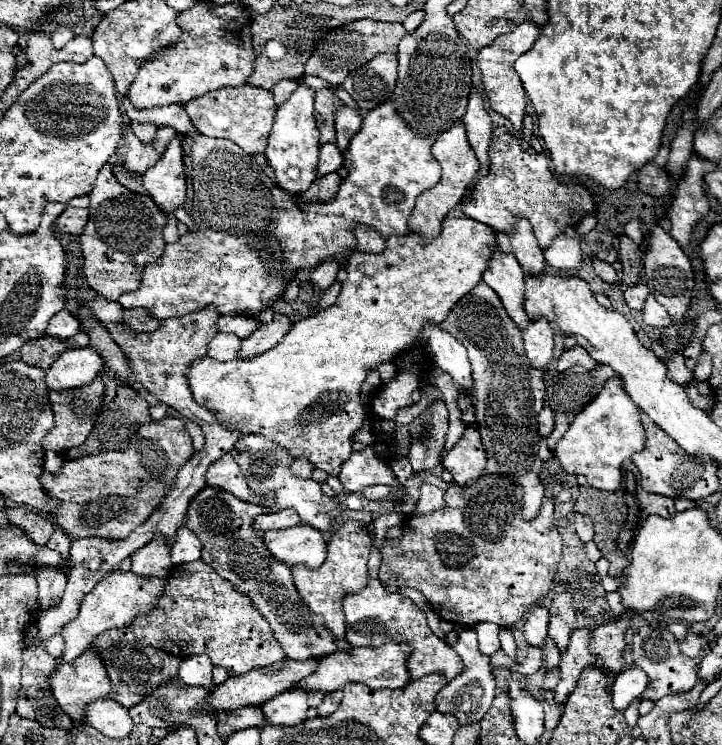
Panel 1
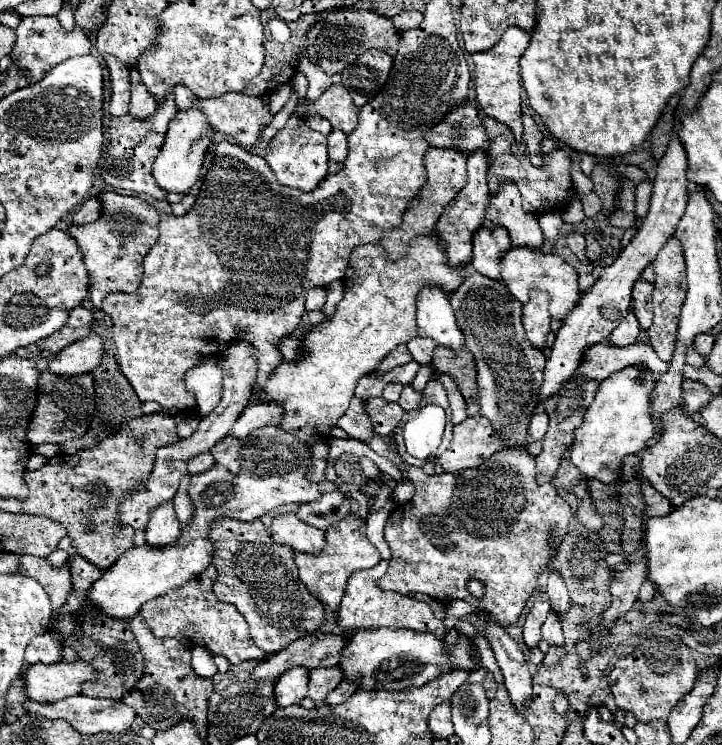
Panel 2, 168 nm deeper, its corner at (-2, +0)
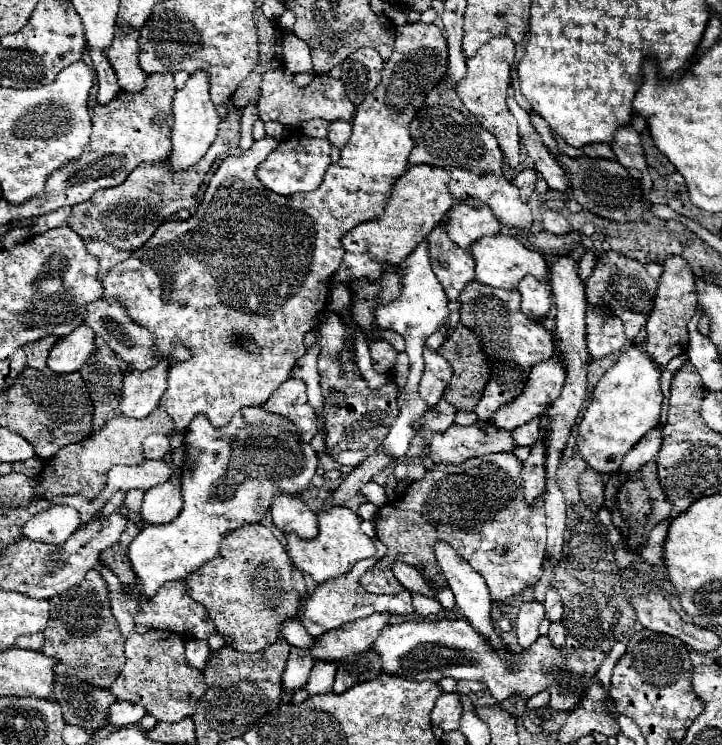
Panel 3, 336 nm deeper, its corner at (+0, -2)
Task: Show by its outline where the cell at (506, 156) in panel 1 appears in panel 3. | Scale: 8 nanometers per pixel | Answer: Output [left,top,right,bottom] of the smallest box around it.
[512,170,536,202]

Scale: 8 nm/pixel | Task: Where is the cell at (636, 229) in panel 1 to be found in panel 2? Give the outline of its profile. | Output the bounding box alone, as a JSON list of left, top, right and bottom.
[636,180,652,218]

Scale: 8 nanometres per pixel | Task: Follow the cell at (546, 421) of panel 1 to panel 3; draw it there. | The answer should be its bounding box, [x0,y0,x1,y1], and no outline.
[510,418,540,446]

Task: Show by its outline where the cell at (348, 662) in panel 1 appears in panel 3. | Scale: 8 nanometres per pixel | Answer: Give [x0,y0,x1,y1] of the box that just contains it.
[372,618,584,722]

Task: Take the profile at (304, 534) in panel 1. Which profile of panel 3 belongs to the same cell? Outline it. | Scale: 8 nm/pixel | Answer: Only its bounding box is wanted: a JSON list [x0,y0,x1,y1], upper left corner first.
[270,494,318,538]

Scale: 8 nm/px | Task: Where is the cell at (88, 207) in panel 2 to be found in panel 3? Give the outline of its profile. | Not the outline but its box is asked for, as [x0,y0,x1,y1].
[68,100,242,250]

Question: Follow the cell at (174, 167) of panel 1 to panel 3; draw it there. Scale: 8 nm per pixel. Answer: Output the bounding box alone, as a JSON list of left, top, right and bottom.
[170,70,220,172]

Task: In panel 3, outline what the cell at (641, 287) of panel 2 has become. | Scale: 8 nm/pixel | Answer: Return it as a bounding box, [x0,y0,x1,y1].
[586,250,658,340]

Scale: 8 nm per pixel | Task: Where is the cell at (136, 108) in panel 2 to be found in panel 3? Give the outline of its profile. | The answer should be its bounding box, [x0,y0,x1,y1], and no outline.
[106,28,146,92]

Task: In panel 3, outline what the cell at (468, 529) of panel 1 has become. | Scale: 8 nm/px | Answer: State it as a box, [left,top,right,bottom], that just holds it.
[360,452,546,600]

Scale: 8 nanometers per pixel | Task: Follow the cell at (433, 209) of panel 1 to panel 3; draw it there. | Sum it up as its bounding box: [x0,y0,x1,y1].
[332,164,454,286]

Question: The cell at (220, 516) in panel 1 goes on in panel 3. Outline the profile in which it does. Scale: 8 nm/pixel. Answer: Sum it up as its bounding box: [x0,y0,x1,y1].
[182,524,306,652]

